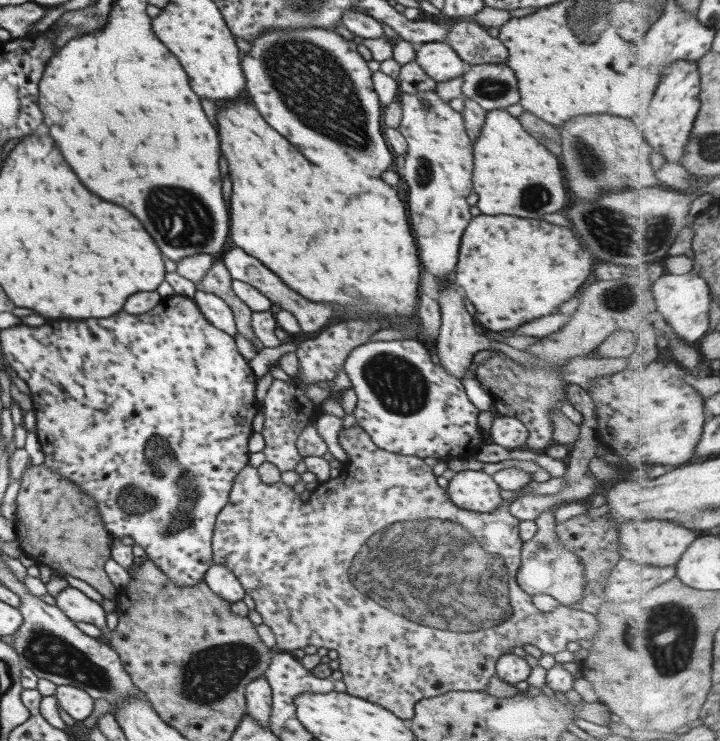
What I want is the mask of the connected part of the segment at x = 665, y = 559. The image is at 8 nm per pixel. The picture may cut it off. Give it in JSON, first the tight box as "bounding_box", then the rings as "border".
{"bounding_box":[617,520,697,566],"border":[[[635,520],[617,525],[618,553],[621,559],[653,566],[677,565],[682,554],[697,540],[697,532],[669,520]]]}

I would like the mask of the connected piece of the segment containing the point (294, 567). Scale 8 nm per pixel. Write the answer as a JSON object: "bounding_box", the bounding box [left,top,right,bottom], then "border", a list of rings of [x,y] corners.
{"bounding_box":[211,424,598,720],"border":[[[357,424],[342,428],[337,435],[338,445],[347,456],[337,478],[318,482],[315,489],[305,502],[301,502],[298,494],[292,488],[285,486],[279,480],[275,484],[265,485],[255,468],[245,466],[235,478],[228,493],[226,506],[215,518],[212,531],[211,548],[212,562],[225,565],[239,581],[244,594],[255,604],[255,609],[263,624],[266,624],[275,638],[275,650],[290,652],[304,646],[315,646],[336,650],[338,654],[338,670],[346,686],[346,693],[351,696],[367,699],[367,702],[382,706],[391,711],[401,720],[413,716],[415,702],[423,698],[431,698],[449,691],[483,691],[489,679],[494,675],[494,664],[502,654],[509,653],[509,648],[531,644],[545,654],[555,654],[565,651],[565,644],[573,640],[591,640],[598,631],[598,619],[594,614],[573,610],[558,605],[554,610],[541,612],[531,603],[531,597],[519,588],[516,583],[516,570],[520,565],[520,548],[522,541],[518,536],[518,522],[510,515],[509,505],[517,498],[526,495],[555,495],[563,489],[563,478],[550,478],[538,483],[529,481],[527,486],[515,492],[515,498],[503,500],[503,504],[491,513],[478,513],[457,508],[449,501],[449,496],[443,488],[436,484],[431,465],[417,457],[403,455],[380,449],[373,444],[370,436]]]}

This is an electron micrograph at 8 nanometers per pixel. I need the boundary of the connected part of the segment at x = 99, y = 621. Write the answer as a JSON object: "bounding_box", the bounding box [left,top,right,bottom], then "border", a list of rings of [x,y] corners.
{"bounding_box":[54,585,110,634],"border":[[[67,585],[54,597],[56,608],[73,622],[86,622],[102,630],[102,634],[110,632],[105,625],[105,611],[85,594]]]}

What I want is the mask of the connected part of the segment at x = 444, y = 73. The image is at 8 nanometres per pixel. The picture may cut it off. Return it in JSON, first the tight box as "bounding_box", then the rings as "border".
{"bounding_box":[414,41,469,82],"border":[[[439,41],[416,46],[414,61],[435,82],[451,80],[469,68],[447,44]]]}

